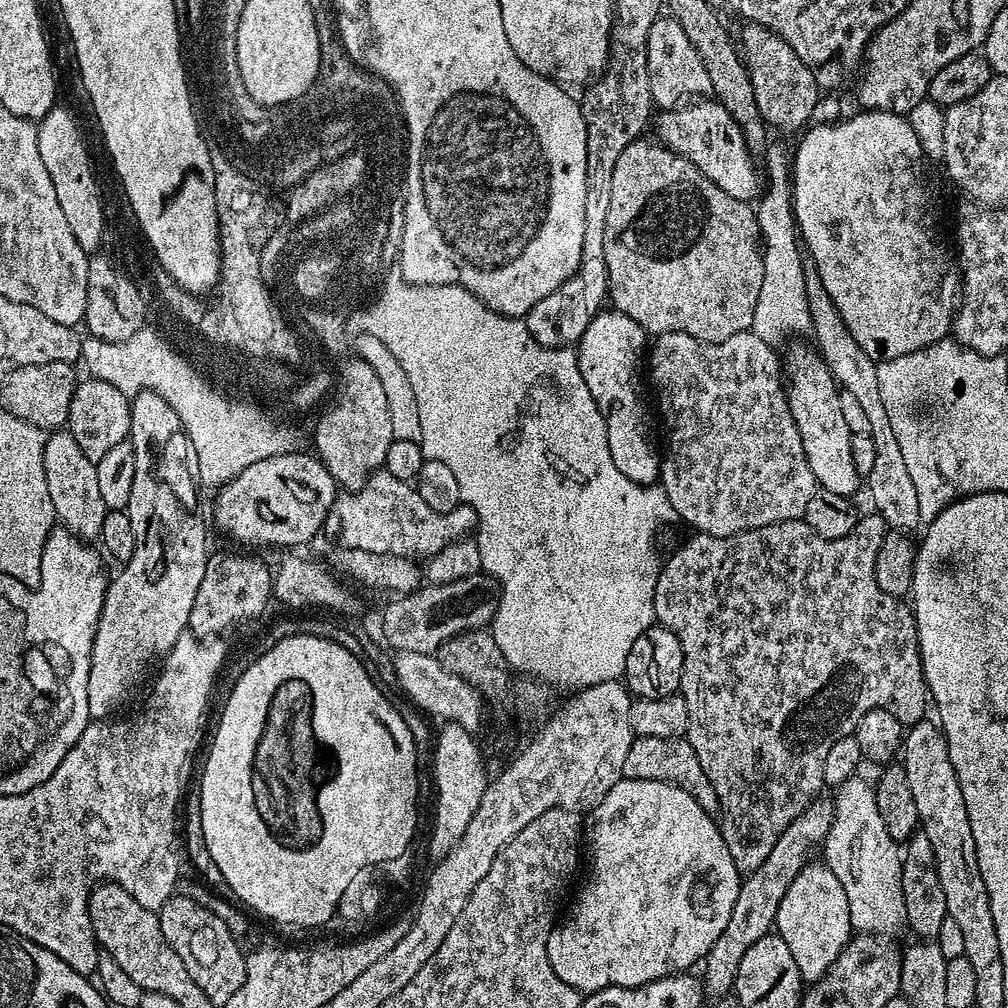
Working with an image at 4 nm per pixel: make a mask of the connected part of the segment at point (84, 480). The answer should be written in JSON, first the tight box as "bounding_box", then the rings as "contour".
{"bounding_box":[44,430,109,541],"contour":[[[56,430],[44,442],[44,469],[46,490],[50,490],[50,502],[56,511],[56,520],[81,540],[95,541],[102,530],[102,518],[106,518],[109,512],[102,502],[102,494],[98,494],[96,461],[82,454],[82,446],[74,442],[69,432]]]}

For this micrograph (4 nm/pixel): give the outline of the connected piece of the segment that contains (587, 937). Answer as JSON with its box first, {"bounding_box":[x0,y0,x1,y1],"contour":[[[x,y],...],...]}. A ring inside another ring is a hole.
{"bounding_box":[546,779,742,994],"contour":[[[620,779],[617,784],[610,786],[610,790],[606,794],[606,798],[602,798],[602,802],[598,802],[598,806],[593,808],[590,813],[590,819],[586,824],[586,868],[588,864],[588,877],[584,880],[584,885],[580,888],[580,893],[572,900],[572,905],[568,908],[568,913],[563,913],[562,919],[552,925],[552,933],[546,942],[546,954],[550,958],[550,966],[554,966],[554,974],[558,974],[558,978],[562,978],[562,982],[566,982],[566,986],[574,986],[574,990],[578,990],[582,994],[591,994],[600,992],[604,988],[637,988],[643,984],[654,982],[658,978],[666,978],[677,974],[687,973],[692,967],[699,965],[704,957],[708,955],[710,946],[714,946],[714,942],[718,942],[718,934],[722,934],[722,930],[726,926],[726,921],[730,919],[730,910],[734,910],[734,902],[738,898],[738,890],[742,874],[734,866],[734,858],[730,858],[730,850],[726,850],[726,842],[720,833],[719,823],[707,812],[702,810],[702,806],[698,806],[698,802],[694,802],[694,798],[690,798],[690,794],[686,794],[686,790],[678,790],[678,786],[667,784],[666,782],[650,782],[649,780],[625,780]]]}

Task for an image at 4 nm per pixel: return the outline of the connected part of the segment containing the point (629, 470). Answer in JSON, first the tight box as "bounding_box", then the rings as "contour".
{"bounding_box":[574,310,661,482],"contour":[[[602,310],[596,315],[596,318],[590,322],[590,326],[586,326],[586,334],[582,334],[580,343],[575,349],[574,355],[578,358],[580,363],[580,369],[582,370],[582,378],[590,386],[590,394],[596,400],[596,405],[598,410],[602,414],[602,418],[606,422],[606,438],[610,442],[612,447],[612,457],[614,458],[614,466],[618,466],[618,470],[622,470],[622,474],[626,474],[631,480],[639,480],[641,482],[656,482],[660,478],[660,458],[661,453],[657,451],[657,441],[656,444],[652,441],[652,420],[648,416],[644,416],[644,384],[646,388],[646,380],[642,375],[642,369],[646,364],[646,340],[644,344],[644,339],[646,339],[646,333],[642,326],[638,326],[634,322],[634,318],[628,317],[626,314],[615,310]]]}

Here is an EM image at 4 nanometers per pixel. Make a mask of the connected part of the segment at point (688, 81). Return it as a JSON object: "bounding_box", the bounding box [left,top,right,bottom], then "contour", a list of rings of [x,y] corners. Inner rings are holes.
{"bounding_box":[646,14,712,110],"contour":[[[671,14],[661,15],[650,26],[650,38],[646,38],[646,70],[652,103],[657,109],[672,110],[689,98],[712,96],[710,78],[706,75],[706,66],[702,66],[702,58],[698,58],[698,50],[694,50],[690,38],[686,38],[686,30],[678,26]]]}

